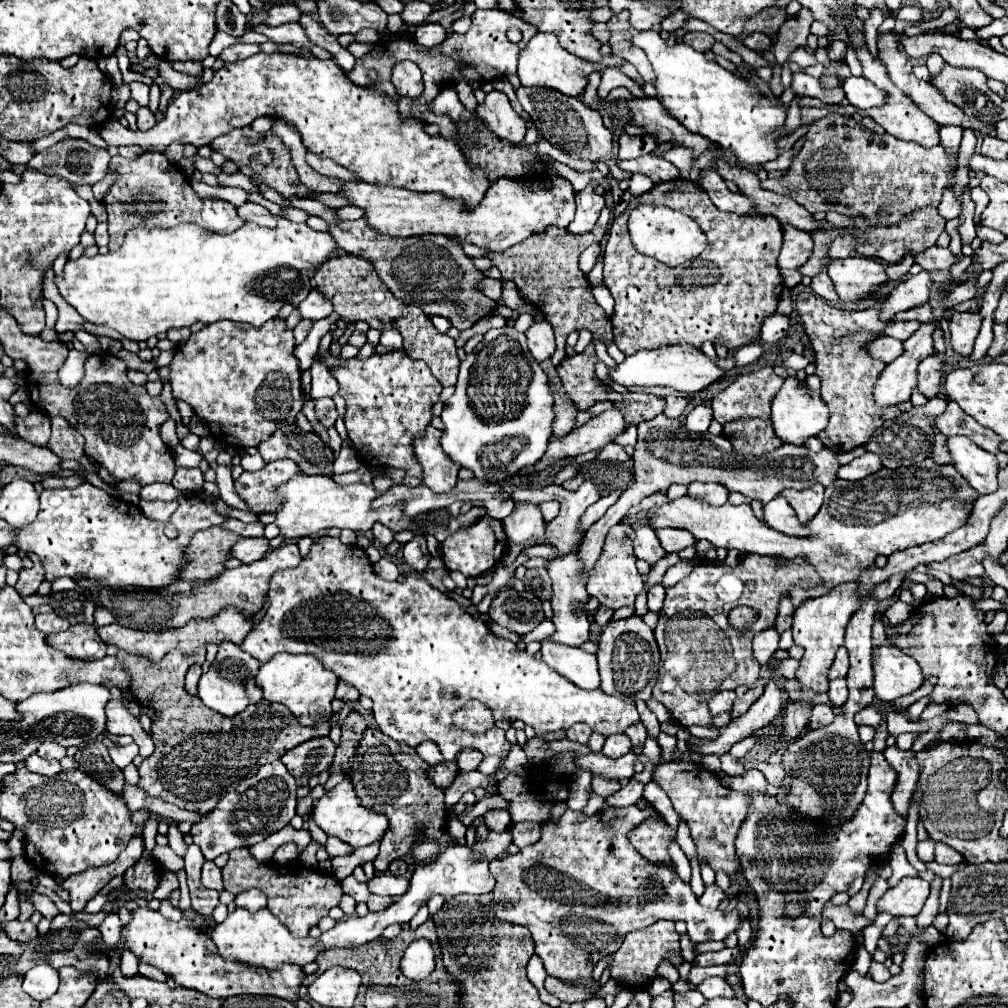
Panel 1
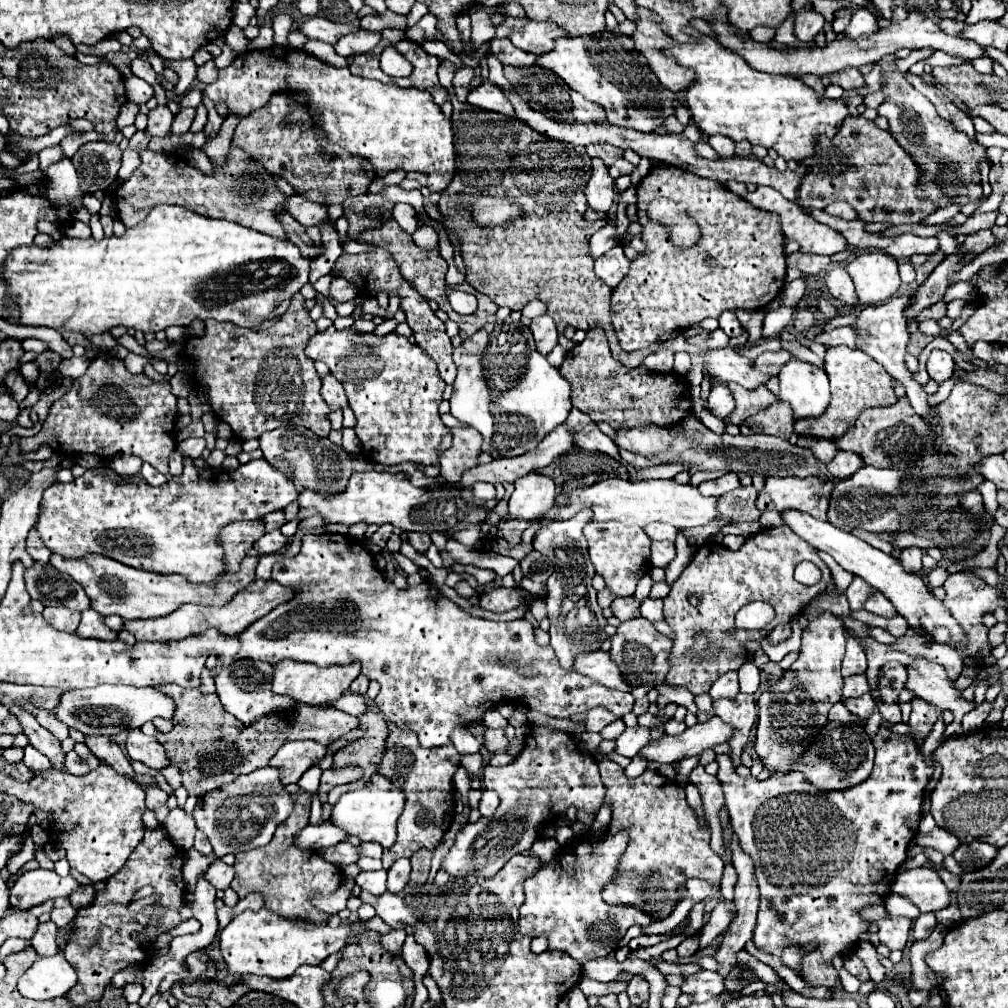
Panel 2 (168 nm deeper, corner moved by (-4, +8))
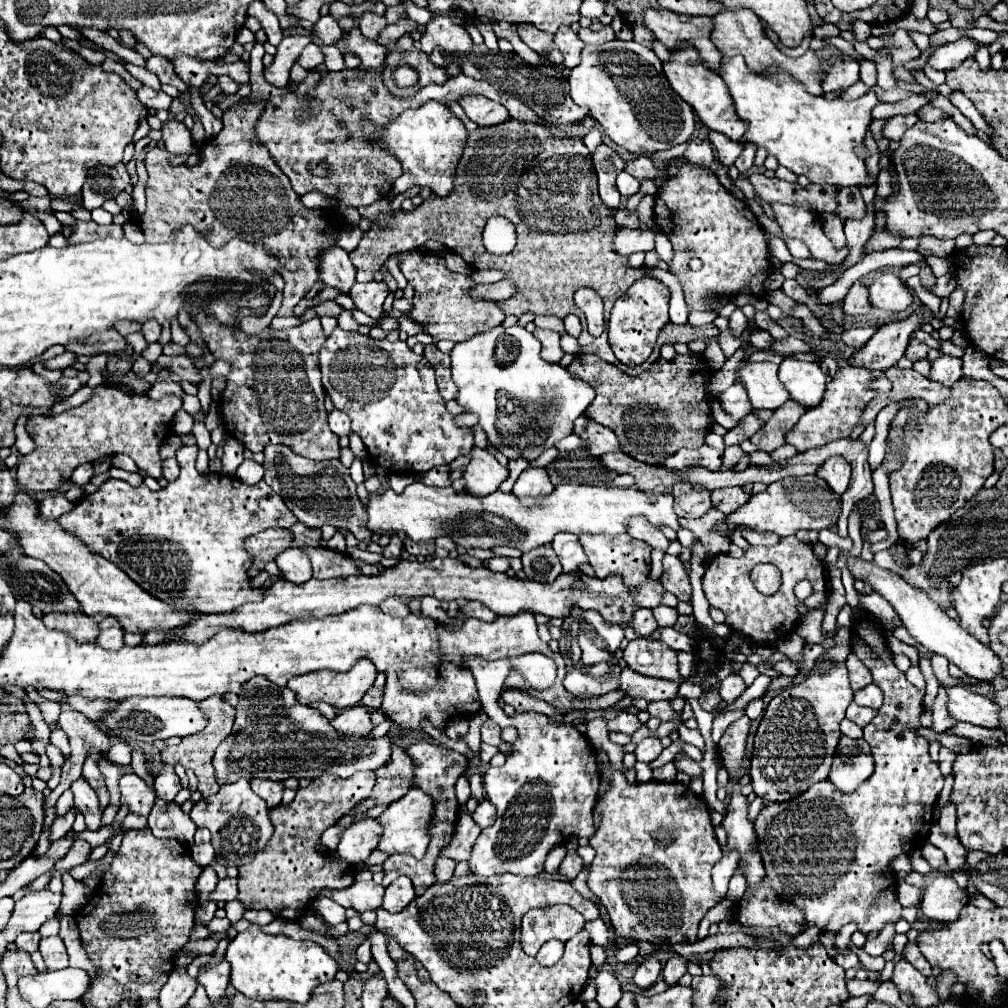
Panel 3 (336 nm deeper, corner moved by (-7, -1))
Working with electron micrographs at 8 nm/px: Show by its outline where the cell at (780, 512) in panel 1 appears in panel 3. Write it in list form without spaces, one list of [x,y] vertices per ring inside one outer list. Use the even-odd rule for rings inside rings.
[[[847,557],[847,569],[851,571],[851,575],[855,579],[861,579],[865,583],[869,583],[873,587],[873,591],[881,593],[897,611],[897,615],[901,617],[905,629],[911,633],[911,637],[915,637],[923,647],[931,649],[933,653],[937,655],[943,655],[947,657],[951,663],[955,663],[965,675],[969,677],[975,677],[977,681],[983,681],[983,683],[991,683],[997,675],[999,677],[1005,677],[1003,675],[1003,665],[1001,665],[1001,659],[999,655],[983,645],[981,641],[977,641],[971,633],[967,633],[965,629],[959,627],[957,621],[953,621],[937,603],[933,603],[927,593],[923,591],[917,591],[915,587],[907,585],[907,581],[903,581],[901,575],[897,573],[891,573],[891,571],[885,571],[881,567],[877,567],[875,563],[867,563],[863,559],[851,559]]]

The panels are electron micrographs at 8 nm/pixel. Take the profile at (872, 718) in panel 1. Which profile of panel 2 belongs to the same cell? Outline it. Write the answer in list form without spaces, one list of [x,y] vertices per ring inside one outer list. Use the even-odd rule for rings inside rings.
[[[864,694],[864,696],[858,696],[858,698],[846,698],[844,700],[844,706],[852,712],[852,714],[858,714],[860,718],[870,718],[874,714],[874,708],[876,708],[876,702],[870,694]]]

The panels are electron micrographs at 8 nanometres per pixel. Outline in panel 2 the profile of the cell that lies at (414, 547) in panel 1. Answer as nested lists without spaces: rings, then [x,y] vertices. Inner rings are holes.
[[[408,532],[408,542],[410,542],[420,554],[426,554],[428,546],[432,544],[428,534],[418,534],[418,532]]]

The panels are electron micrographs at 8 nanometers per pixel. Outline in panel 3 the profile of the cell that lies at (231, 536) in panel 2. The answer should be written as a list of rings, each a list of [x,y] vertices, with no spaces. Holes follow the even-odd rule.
[[[265,529],[245,541],[247,551],[253,557],[251,577],[255,577],[259,571],[265,569],[265,563],[275,561],[275,555],[291,547],[293,533],[289,529]]]

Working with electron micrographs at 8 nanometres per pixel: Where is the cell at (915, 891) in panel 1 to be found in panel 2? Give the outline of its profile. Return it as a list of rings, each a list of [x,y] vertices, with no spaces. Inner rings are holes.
[[[912,868],[900,872],[892,884],[892,892],[908,898],[920,912],[936,912],[948,906],[950,892],[936,870]]]

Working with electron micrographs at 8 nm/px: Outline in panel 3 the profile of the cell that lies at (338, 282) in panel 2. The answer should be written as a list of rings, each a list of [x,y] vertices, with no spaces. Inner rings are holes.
[[[377,281],[355,283],[355,287],[351,289],[351,299],[355,301],[357,309],[361,309],[373,319],[379,319],[383,313],[383,301],[387,293],[389,289],[385,283],[377,283]]]

